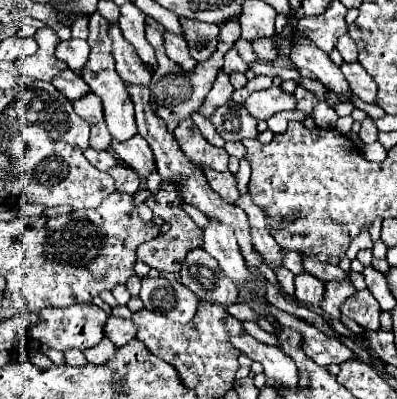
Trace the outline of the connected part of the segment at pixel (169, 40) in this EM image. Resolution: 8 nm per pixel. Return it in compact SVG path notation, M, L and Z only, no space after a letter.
M164 32L164 48L166 48L168 58L178 62L184 70L194 70L196 68L198 62L194 62L194 58L190 58L190 52L188 52L188 46L186 46L184 38L180 38L172 32Z

